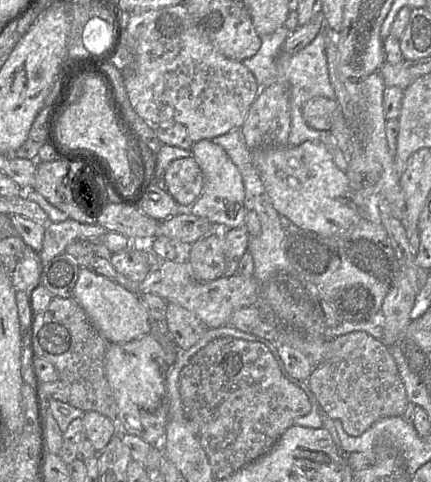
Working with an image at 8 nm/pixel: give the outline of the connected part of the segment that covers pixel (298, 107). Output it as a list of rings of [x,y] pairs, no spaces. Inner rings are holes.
[[[280,27],[270,34],[259,36],[261,44],[258,51],[253,56],[241,61],[241,63],[253,74],[259,89],[279,82],[287,82],[289,84],[291,128],[288,137],[288,145],[298,146],[305,141],[322,143],[330,151],[335,165],[341,171],[345,172],[347,162],[330,130],[320,131],[311,128],[306,124],[302,115],[303,105],[309,99],[313,97],[335,98],[327,68],[324,29],[315,36],[312,42],[295,54],[282,51],[282,46],[291,32],[292,31],[286,27]]]

